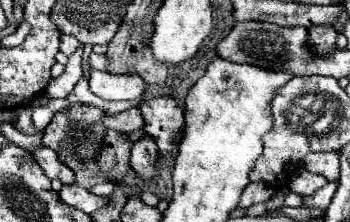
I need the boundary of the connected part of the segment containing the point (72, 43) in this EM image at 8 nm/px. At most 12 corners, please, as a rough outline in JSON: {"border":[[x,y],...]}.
{"border":[[62,35],[60,51],[68,57],[78,49],[76,37]]}

